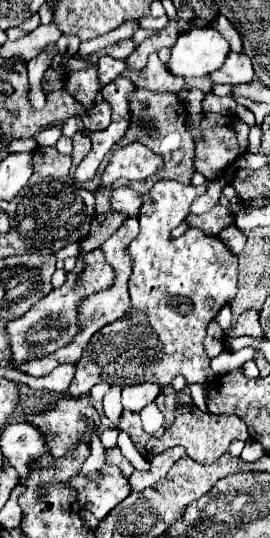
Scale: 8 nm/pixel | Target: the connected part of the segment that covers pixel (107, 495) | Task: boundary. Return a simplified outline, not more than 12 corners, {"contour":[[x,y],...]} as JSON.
{"contour":[[93,433],[91,455],[71,479],[97,521],[131,493]]}

